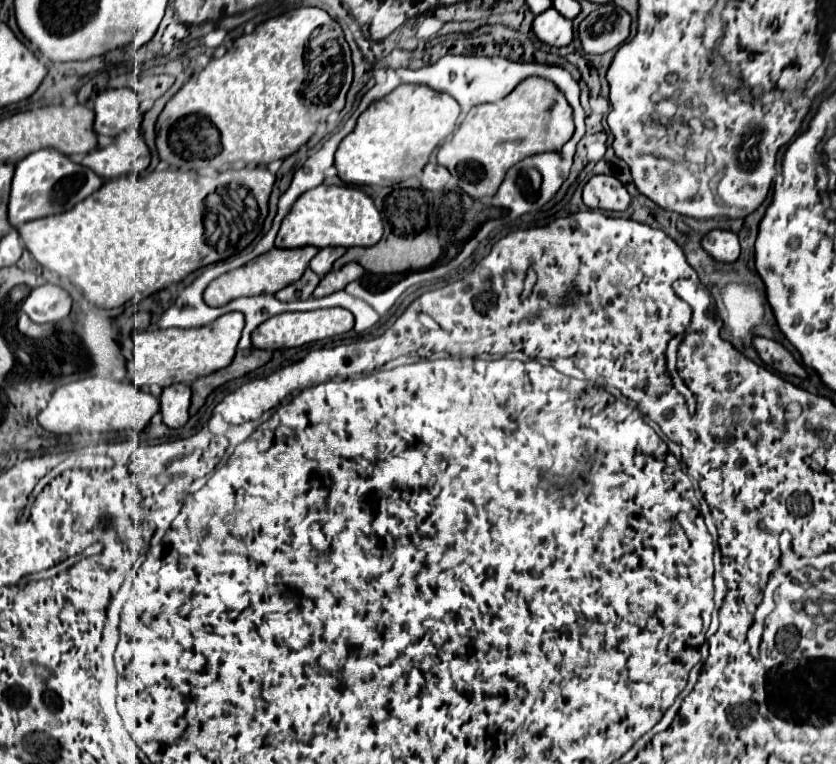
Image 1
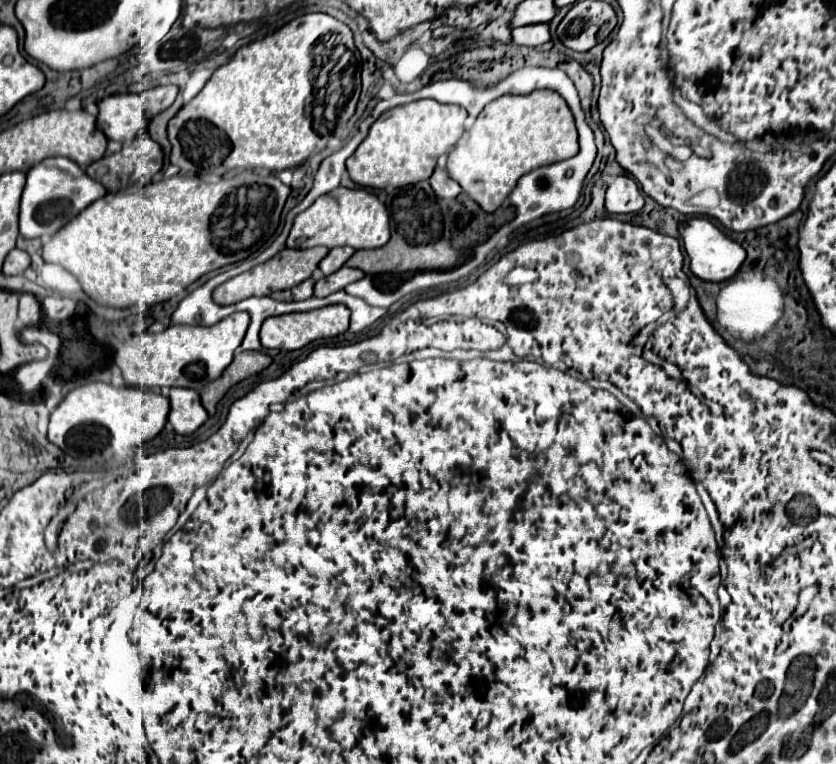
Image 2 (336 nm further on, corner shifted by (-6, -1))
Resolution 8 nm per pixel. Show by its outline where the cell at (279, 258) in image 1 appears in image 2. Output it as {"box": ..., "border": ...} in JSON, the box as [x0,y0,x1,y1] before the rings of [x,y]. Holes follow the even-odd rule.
{"box":[213,247,329,305],"border":[[[313,247],[313,249],[305,249],[305,251],[293,251],[293,249],[283,249],[281,253],[277,253],[273,259],[265,261],[263,265],[257,265],[229,281],[225,281],[223,285],[219,285],[213,291],[213,299],[219,305],[231,305],[237,303],[241,299],[253,297],[253,295],[271,295],[273,291],[283,291],[283,289],[291,289],[295,285],[299,285],[301,281],[309,279],[311,273],[317,269],[319,261],[329,253],[329,249],[325,247]]]}

